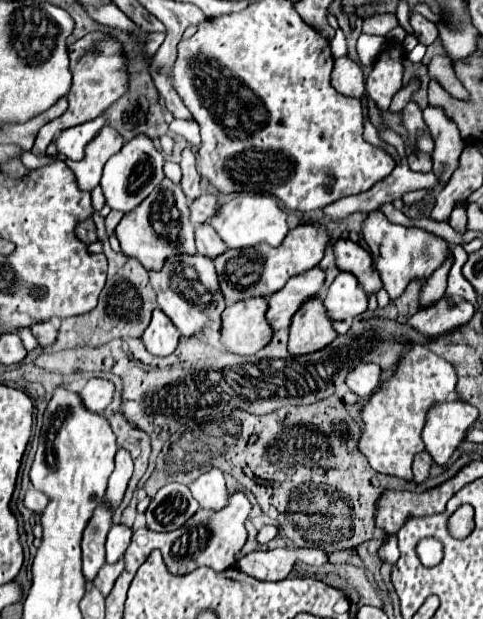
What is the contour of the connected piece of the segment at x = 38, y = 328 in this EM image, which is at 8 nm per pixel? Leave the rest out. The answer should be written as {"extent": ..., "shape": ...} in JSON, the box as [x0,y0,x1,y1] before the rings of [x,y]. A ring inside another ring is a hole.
{"extent":[32,322,58,348],"shape":[[[44,322],[44,324],[36,324],[32,326],[32,334],[38,338],[40,346],[48,348],[56,342],[56,336],[58,336],[58,326],[54,326],[52,322]]]}

